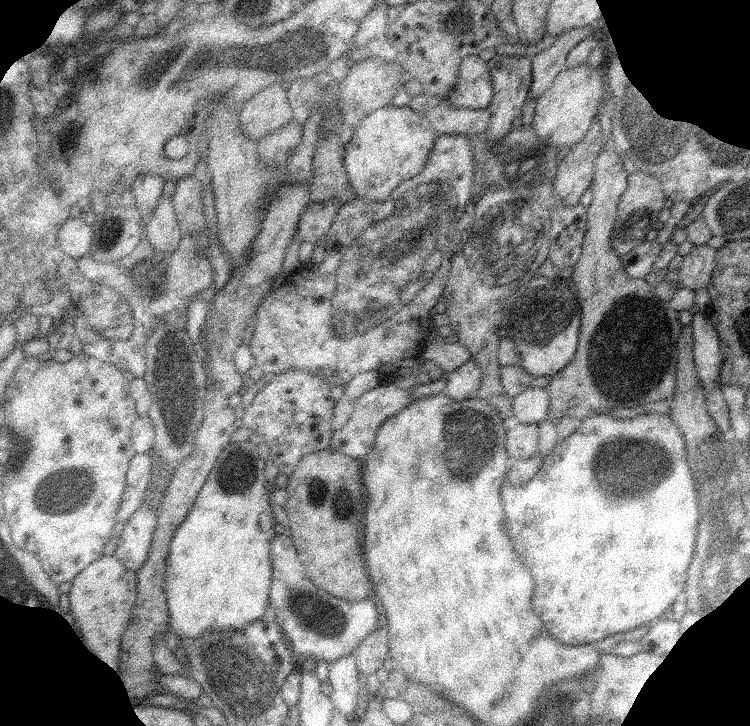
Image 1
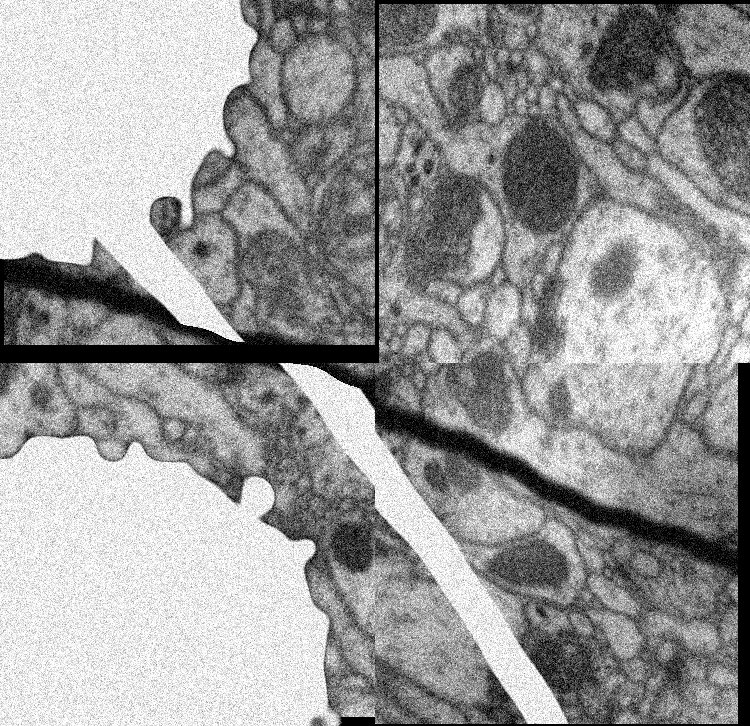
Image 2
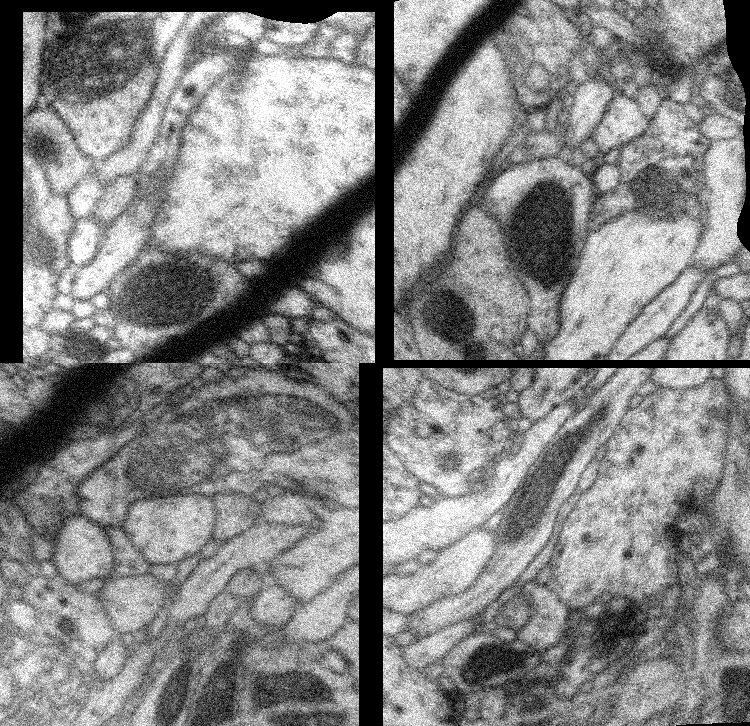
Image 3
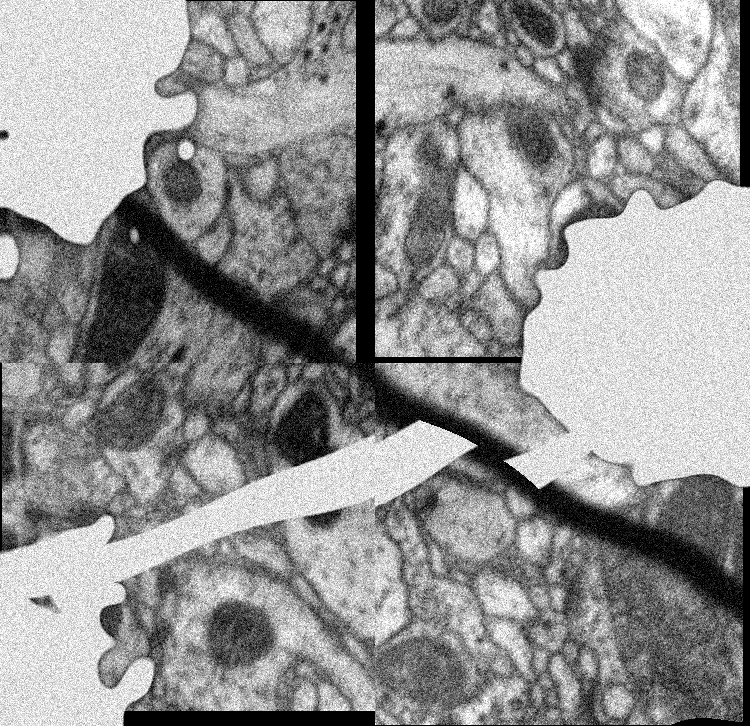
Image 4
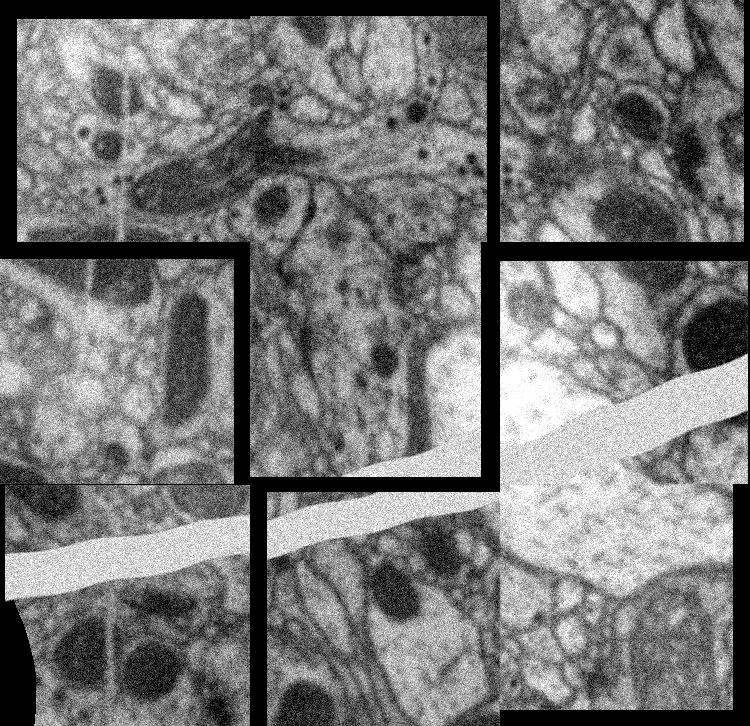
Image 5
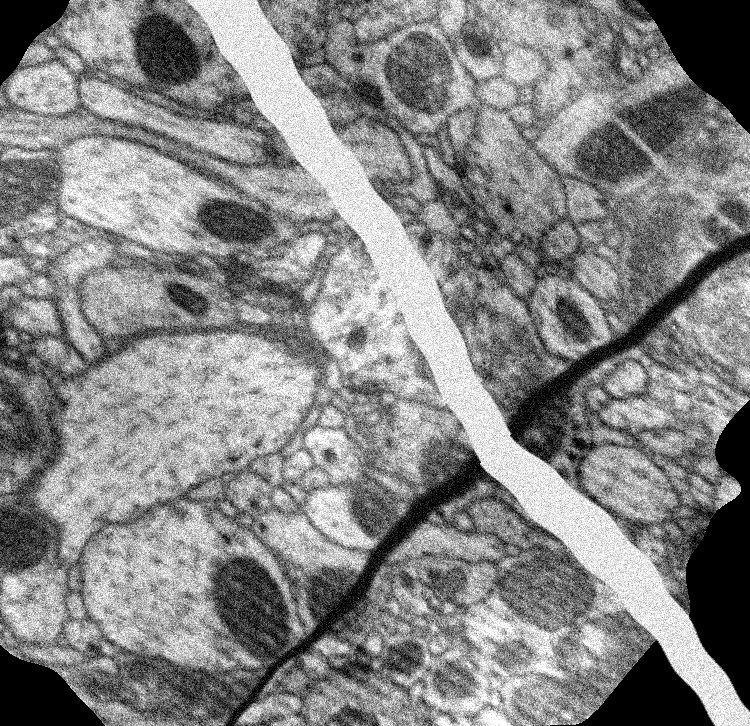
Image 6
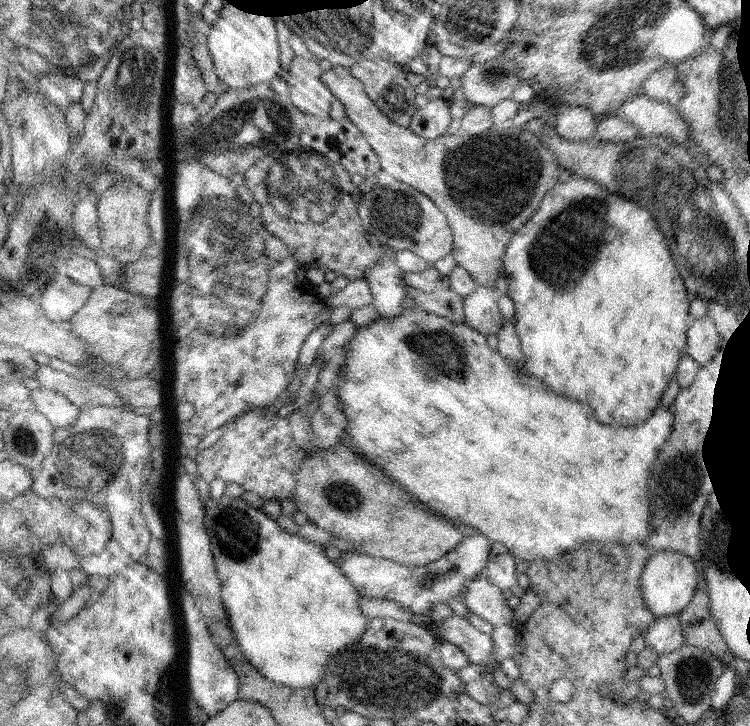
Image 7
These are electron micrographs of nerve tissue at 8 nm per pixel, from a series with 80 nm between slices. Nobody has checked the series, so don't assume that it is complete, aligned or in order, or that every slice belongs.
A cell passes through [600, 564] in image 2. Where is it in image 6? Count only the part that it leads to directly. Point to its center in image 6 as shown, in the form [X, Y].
[63, 358]

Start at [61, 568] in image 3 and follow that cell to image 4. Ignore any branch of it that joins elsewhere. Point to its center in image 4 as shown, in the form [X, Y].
[205, 63]

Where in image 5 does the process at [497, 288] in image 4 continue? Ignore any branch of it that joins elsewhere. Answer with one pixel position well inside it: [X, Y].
[637, 382]

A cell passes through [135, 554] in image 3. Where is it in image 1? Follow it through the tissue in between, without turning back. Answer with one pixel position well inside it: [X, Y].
[444, 121]

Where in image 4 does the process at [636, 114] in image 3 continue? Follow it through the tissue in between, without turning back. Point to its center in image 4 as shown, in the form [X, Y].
[501, 594]

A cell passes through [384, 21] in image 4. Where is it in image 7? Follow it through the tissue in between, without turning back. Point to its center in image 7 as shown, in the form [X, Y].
[312, 94]

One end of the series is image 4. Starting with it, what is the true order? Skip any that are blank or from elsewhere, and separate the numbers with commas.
4, 5, 6, 7, 1, 2, 3

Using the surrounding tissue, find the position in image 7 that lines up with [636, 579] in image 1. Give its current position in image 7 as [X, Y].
[643, 315]

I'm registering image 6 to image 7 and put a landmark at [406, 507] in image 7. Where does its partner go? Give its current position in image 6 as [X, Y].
[156, 323]

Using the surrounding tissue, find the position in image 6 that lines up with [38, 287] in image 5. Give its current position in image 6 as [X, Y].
[642, 80]

